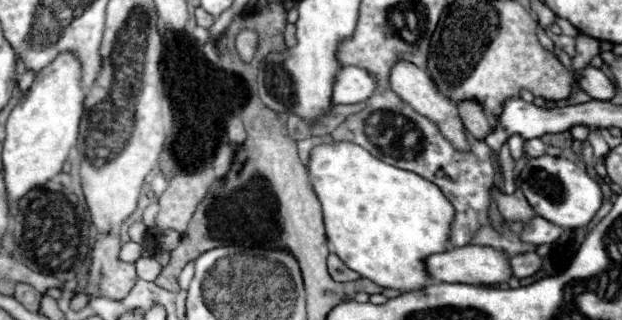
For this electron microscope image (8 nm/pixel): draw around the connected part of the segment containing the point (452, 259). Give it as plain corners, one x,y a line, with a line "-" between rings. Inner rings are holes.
477,245
453,247
449,251
429,255
429,257
425,257
425,269
427,269
427,275
433,281
443,281
443,283
493,285
493,283
503,283
503,281
507,281
511,277
507,253
497,251
493,247
477,247

